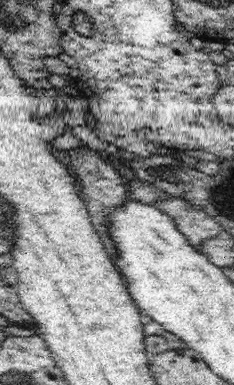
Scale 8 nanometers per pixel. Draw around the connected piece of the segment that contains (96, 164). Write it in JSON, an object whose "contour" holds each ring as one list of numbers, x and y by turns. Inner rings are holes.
{"contour":[[81,144,77,148,67,150,67,155,70,159,70,166,75,170,75,173,79,176,79,181,81,181,80,192,82,192,82,200,86,204,93,226,99,233,112,263,119,269,119,265,117,265,117,249,115,249,115,243,113,243,111,233,109,233,109,224,111,224,111,217,109,216,111,216,113,210,121,208,125,204,125,200,129,199,125,182,123,182,118,169,113,164,103,160,105,157,103,153,91,150,89,147]]}

